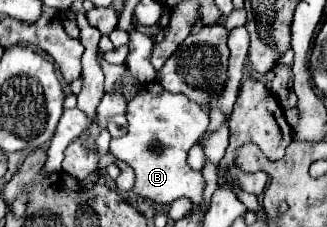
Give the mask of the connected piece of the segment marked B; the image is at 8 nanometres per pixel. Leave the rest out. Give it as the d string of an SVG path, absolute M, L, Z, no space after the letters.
M158 82L145 84L142 89L127 105L129 132L123 138L111 140L111 154L135 170L133 194L163 206L177 198L189 198L201 206L205 180L201 172L193 172L185 160L189 148L199 142L209 126L207 110L184 94L167 92Z

